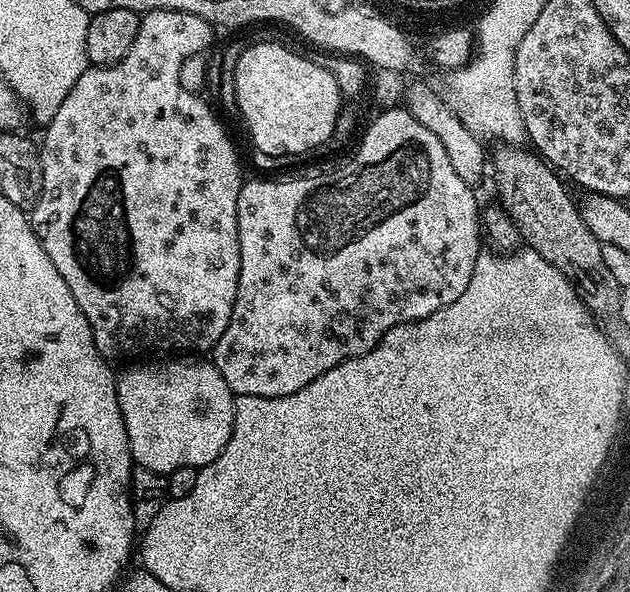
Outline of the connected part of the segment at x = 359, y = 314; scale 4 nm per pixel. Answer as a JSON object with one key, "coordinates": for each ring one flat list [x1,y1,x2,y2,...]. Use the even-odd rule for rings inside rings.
{"coordinates":[[405,107,387,108,377,114,379,116,362,136,358,153,347,164,331,172,322,172,319,176,298,176,295,180,247,179,243,183,236,202,240,238,240,278,236,286,236,302,232,306,228,330,220,334,220,342,216,342,212,350,214,366,223,375,234,396,276,398,296,394,296,390,308,386,308,382,320,378,320,374,332,370,332,366,341,360,368,354,368,350,375,348,385,332,392,330,392,326,428,318,428,314,436,314,436,310,448,306,448,302,456,302,456,298,468,290,476,258,484,248,484,220,480,208,478,212,475,189,466,184,456,170,452,170,452,162,448,162,448,153,444,151,440,138,436,138,428,126,420,126,420,122,416,122]]}

